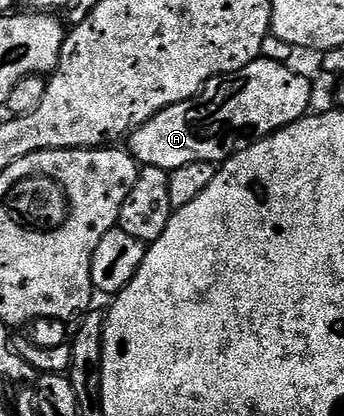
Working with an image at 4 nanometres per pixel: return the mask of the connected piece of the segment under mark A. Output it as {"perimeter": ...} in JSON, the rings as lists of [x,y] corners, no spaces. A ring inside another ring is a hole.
{"perimeter":[[[257,58],[227,76],[215,76],[214,79],[197,92],[193,100],[178,102],[150,118],[140,128],[135,128],[126,140],[127,151],[136,157],[141,165],[150,168],[171,170],[186,166],[190,162],[210,162],[219,165],[230,159],[235,152],[248,147],[254,140],[263,140],[266,136],[298,122],[309,115],[312,104],[312,84],[300,72],[279,64],[276,60]]]}

